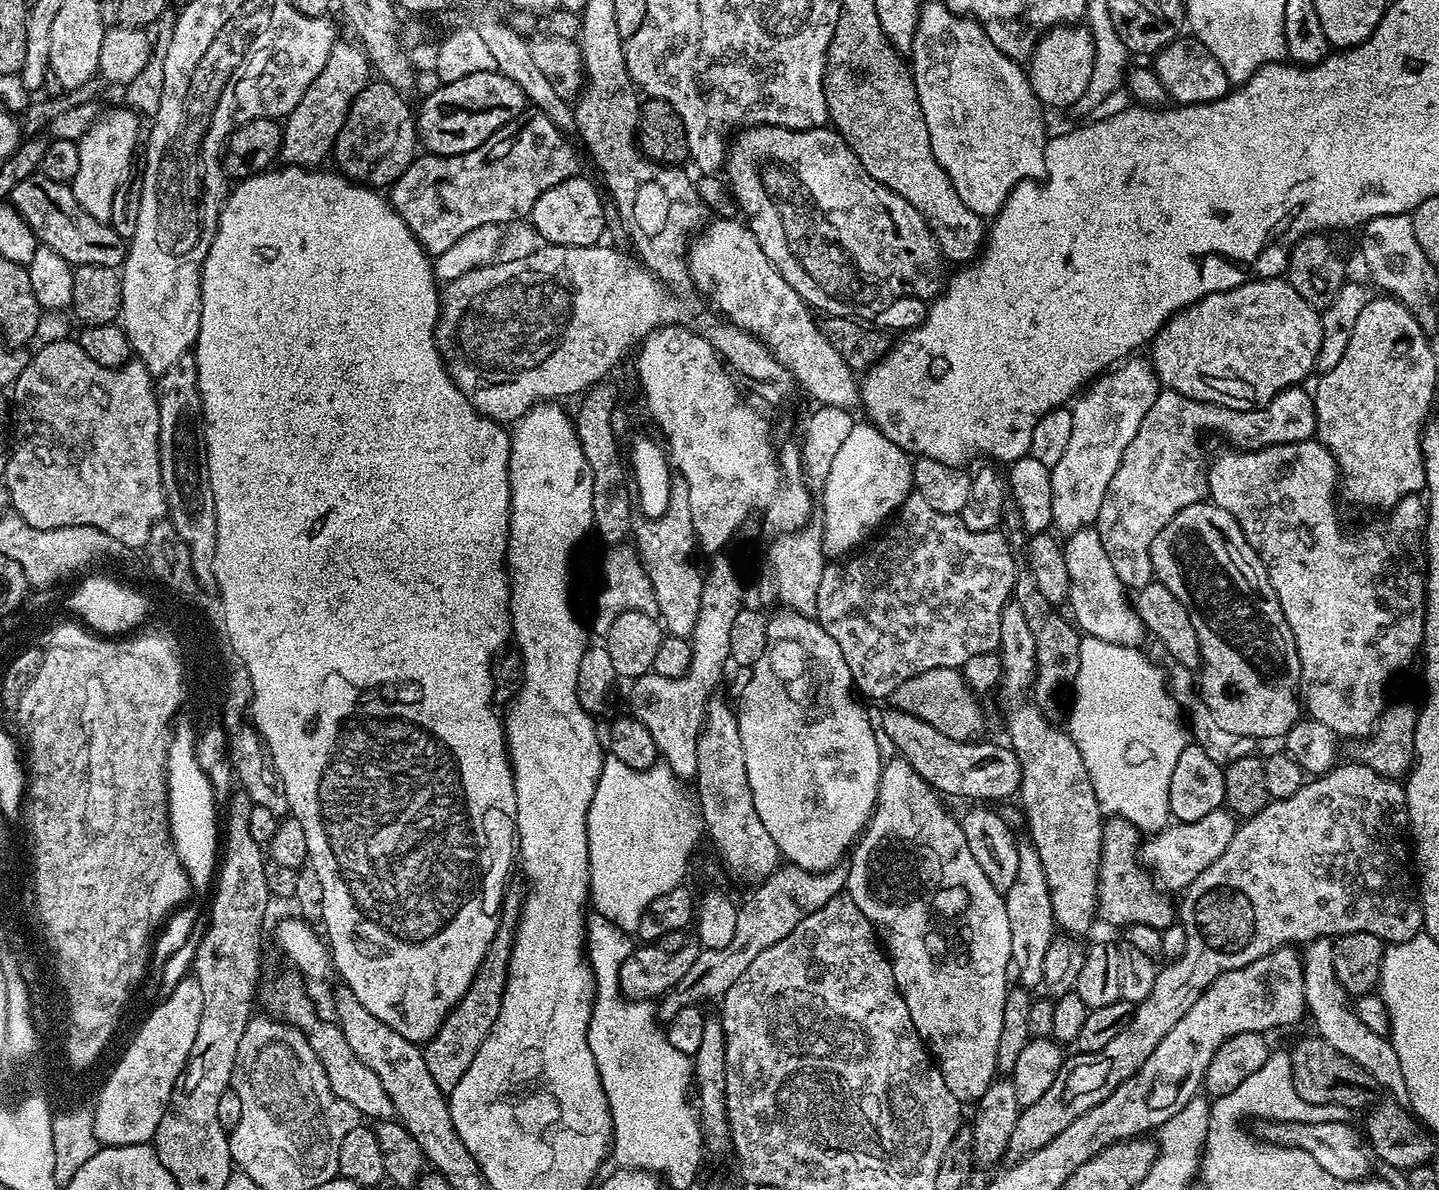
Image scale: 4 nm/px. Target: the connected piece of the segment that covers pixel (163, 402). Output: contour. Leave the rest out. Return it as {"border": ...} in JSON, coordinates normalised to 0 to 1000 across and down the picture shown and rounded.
{"border":[[[131,297],[124,301],[124,304],[121,304],[121,308],[118,308],[118,311],[115,311],[115,314],[113,314],[108,320],[108,337],[110,338],[110,351],[111,352],[111,391],[113,392],[113,408],[115,415],[115,422],[117,429],[116,436],[121,442],[121,445],[124,447],[124,450],[126,452],[126,455],[131,460],[132,472],[134,474],[134,482],[136,489],[140,495],[149,495],[150,487],[147,480],[149,479],[149,459],[150,458],[150,433],[149,432],[149,412],[146,412],[146,395],[145,394],[145,376],[142,374],[142,342],[140,341],[140,334],[138,328],[138,311],[136,310],[136,298]]]}

